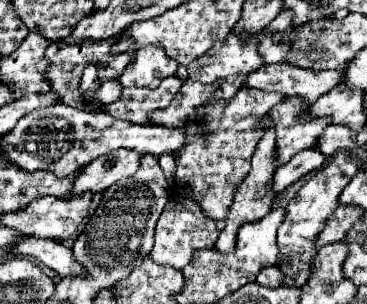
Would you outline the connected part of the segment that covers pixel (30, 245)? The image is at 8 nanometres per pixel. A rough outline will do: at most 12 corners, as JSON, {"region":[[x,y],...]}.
{"region":[[25,238],[17,254],[37,258],[57,278],[81,278],[83,266],[55,240]]}

